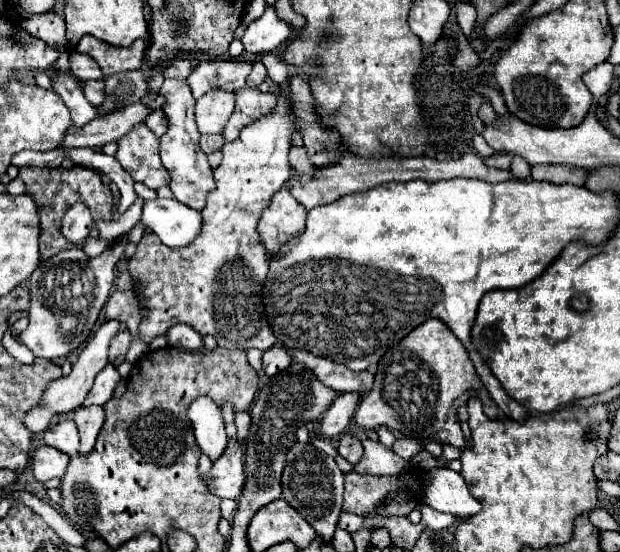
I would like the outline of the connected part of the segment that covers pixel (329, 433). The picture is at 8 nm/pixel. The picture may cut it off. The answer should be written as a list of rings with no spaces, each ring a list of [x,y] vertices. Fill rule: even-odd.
[[[340,394],[332,406],[326,410],[324,418],[318,424],[318,434],[322,438],[334,438],[338,434],[342,434],[342,430],[348,426],[348,422],[352,420],[352,412],[356,410],[356,400],[360,396],[358,394]]]

